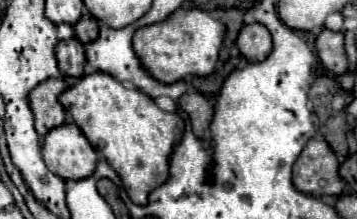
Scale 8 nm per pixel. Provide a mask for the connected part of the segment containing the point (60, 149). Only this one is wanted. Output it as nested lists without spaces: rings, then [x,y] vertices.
[[[65,123],[47,133],[43,159],[47,169],[61,179],[85,179],[95,171],[97,153],[75,123]]]

